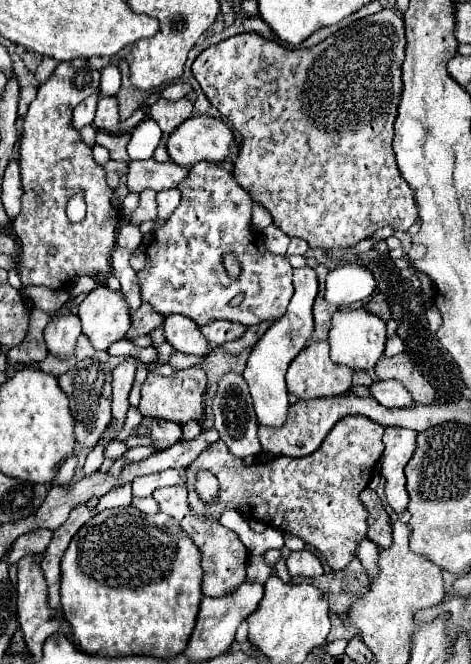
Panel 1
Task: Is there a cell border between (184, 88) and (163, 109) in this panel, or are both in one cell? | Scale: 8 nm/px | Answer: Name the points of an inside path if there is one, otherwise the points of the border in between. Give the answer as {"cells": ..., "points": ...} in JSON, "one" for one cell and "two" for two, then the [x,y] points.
{"cells":"two","points":[[161,98],[176,101],[182,99],[183,97],[187,97]]}

